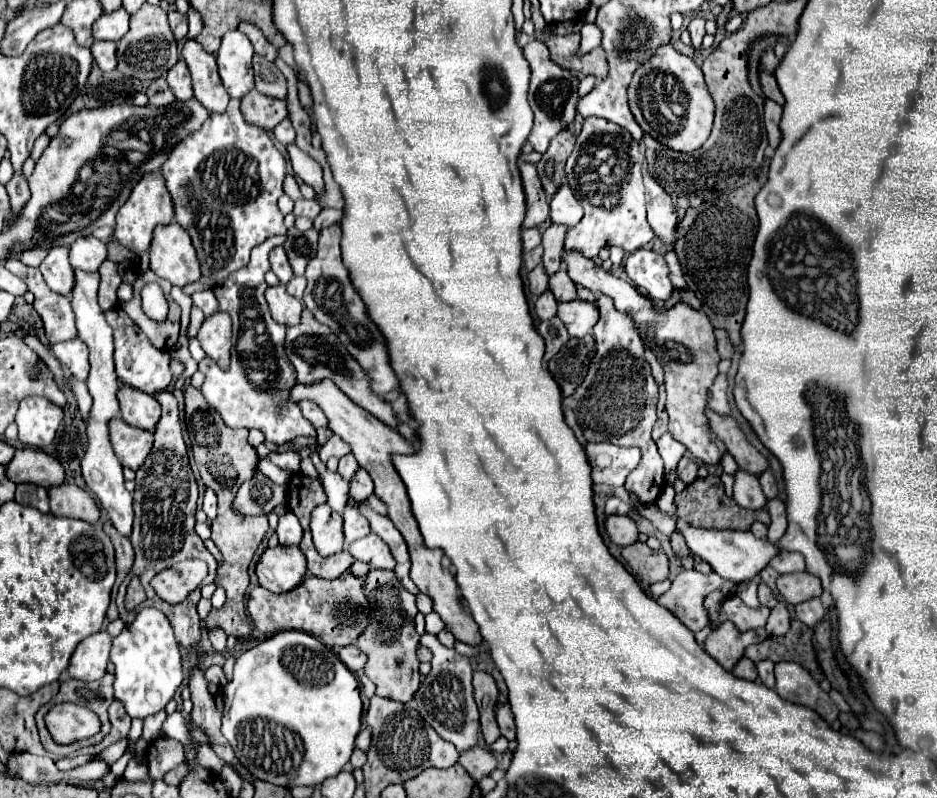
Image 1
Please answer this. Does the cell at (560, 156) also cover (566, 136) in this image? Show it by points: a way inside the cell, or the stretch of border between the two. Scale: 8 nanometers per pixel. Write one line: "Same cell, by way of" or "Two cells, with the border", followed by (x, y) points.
Same cell, by way of (563, 151)

